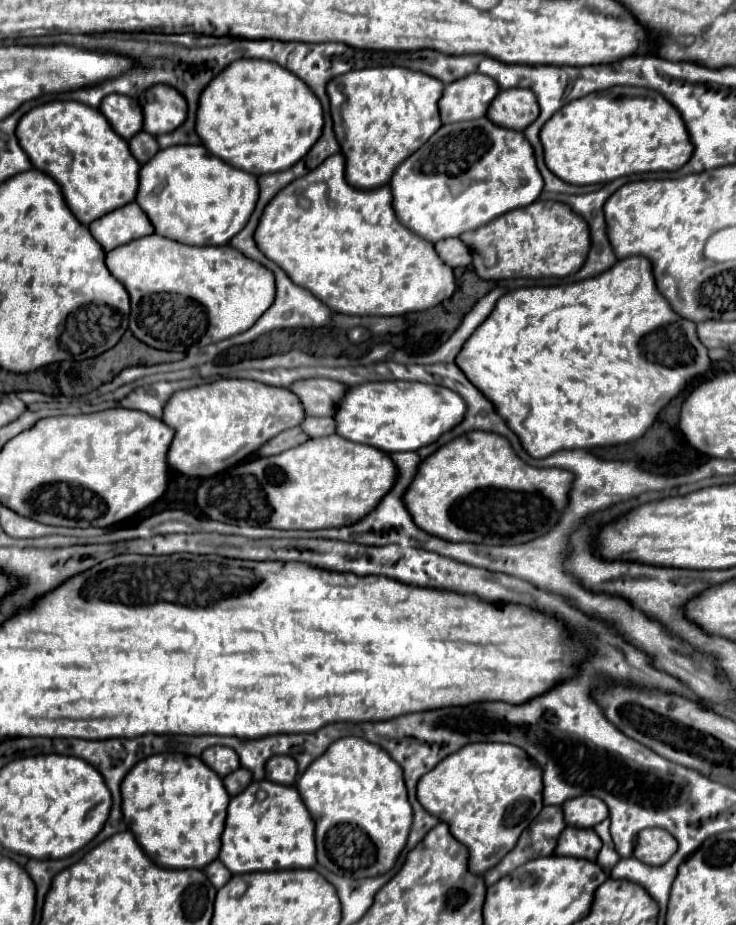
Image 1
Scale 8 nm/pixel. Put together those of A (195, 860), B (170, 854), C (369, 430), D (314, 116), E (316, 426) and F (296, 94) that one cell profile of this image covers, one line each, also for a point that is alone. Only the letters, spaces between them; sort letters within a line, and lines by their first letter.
A B
C
D F
E

